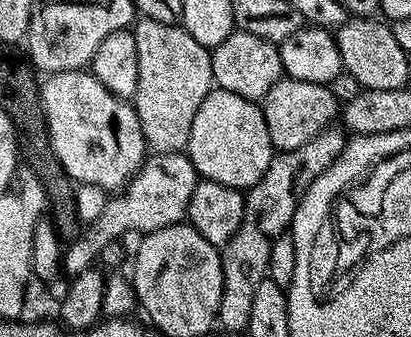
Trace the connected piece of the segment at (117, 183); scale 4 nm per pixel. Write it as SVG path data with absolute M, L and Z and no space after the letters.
M86 69L52 74L46 81L42 83L41 93L49 140L71 181L100 186L108 192L126 186L148 153L134 105L109 92Z

